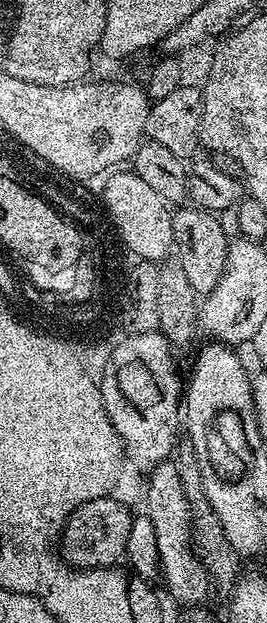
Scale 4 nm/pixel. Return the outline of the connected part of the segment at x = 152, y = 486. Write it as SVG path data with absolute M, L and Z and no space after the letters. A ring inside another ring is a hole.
M168 459L150 470L147 481L146 516L150 517L153 527L157 531L157 551L159 552L159 567L161 581L167 584L171 597L187 607L199 607L212 592L213 586L204 562L197 556L191 532L191 508L189 499L182 490L179 465Z

